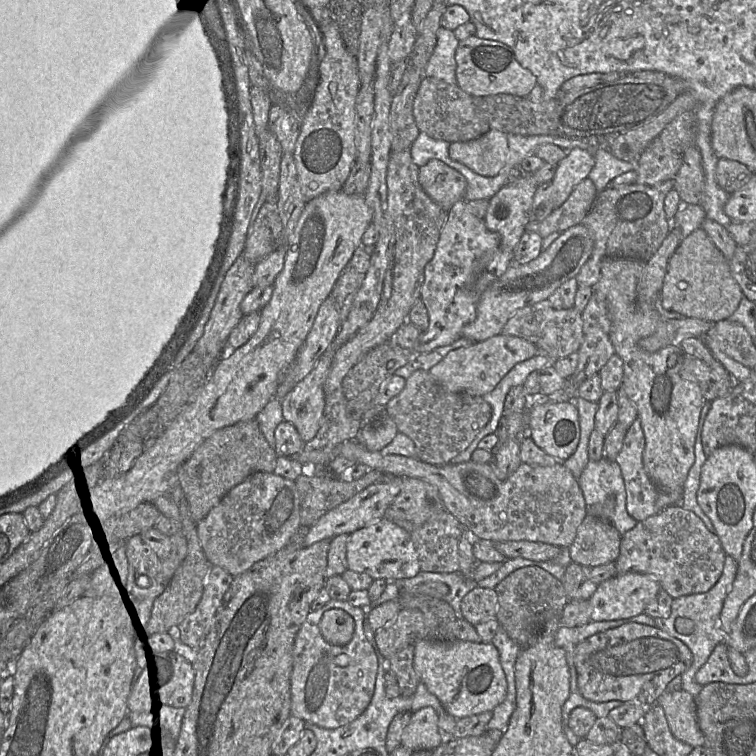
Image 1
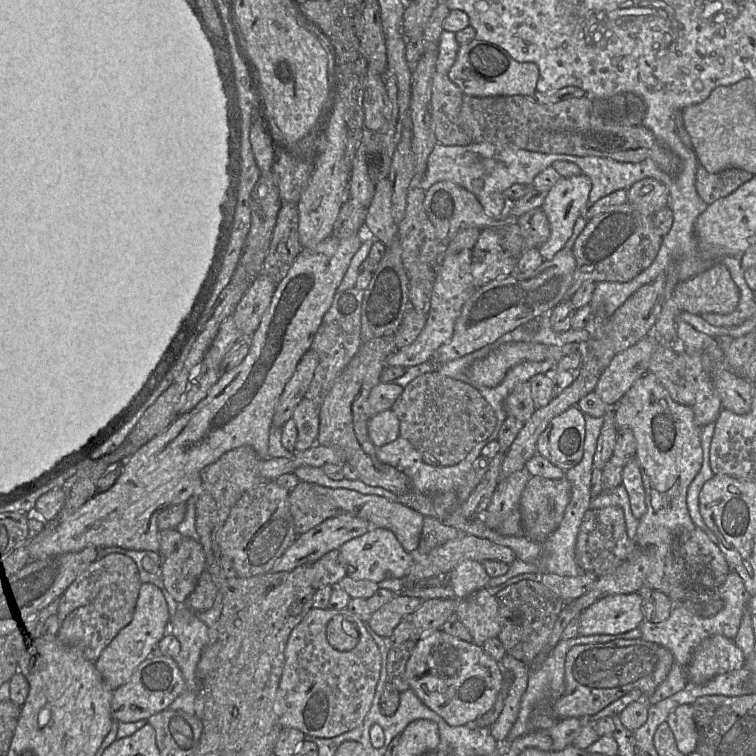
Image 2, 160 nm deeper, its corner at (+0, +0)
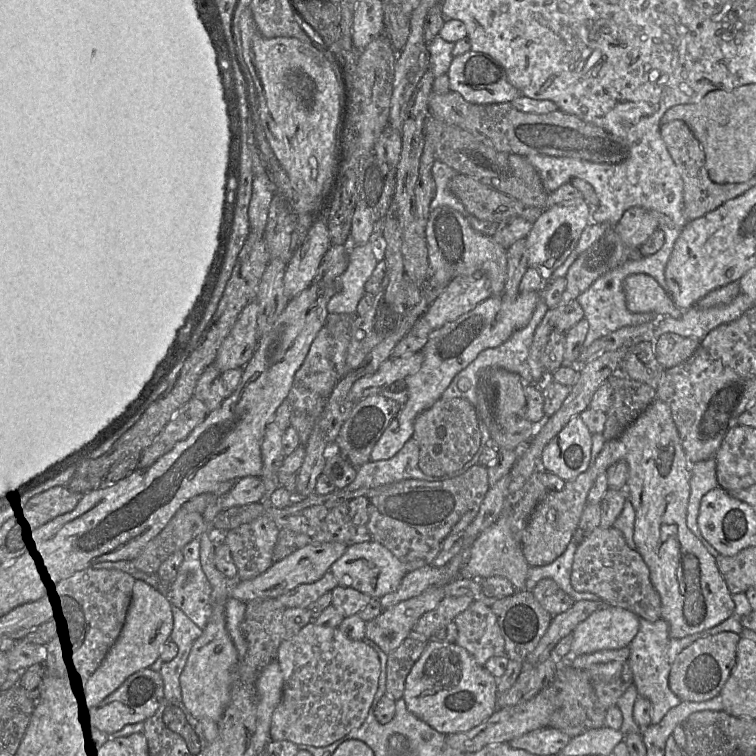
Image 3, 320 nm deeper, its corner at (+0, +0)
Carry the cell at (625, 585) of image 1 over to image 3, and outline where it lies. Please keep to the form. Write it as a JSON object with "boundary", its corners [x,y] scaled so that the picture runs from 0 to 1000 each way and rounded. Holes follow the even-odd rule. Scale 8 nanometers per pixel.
{"boundary":[[[796,802],[757,836],[754,868],[831,856],[845,835],[845,823],[831,807]]]}

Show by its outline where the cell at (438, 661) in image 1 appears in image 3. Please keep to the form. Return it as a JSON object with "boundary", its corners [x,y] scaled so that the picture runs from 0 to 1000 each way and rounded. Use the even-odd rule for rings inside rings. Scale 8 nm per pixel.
{"boundary":[[[567,847],[536,899],[533,925],[538,938],[589,974],[616,968],[644,952],[657,939],[659,898],[630,877],[616,858],[603,851]]]}

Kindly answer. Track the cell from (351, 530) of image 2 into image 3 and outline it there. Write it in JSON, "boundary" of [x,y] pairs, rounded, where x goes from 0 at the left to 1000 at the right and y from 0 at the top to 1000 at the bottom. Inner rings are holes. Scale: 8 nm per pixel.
{"boundary":[[[448,717],[406,720],[376,739],[362,743],[354,754],[335,766],[311,767],[304,778],[304,788],[323,798],[337,792],[368,791],[396,774],[425,766],[459,725],[460,722]]]}

